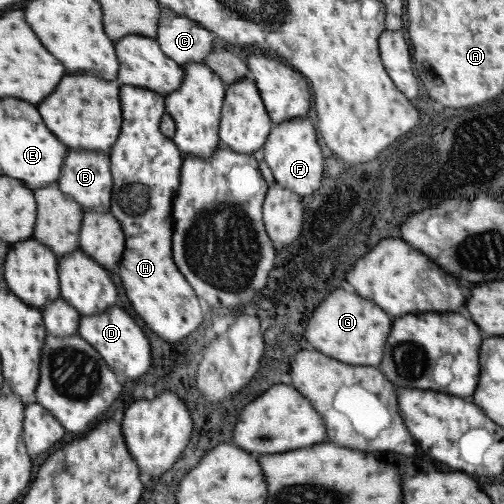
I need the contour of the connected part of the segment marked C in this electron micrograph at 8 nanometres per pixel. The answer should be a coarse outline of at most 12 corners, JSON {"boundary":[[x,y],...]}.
{"boundary":[[160,6],[156,37],[179,66],[203,63],[213,35]]}

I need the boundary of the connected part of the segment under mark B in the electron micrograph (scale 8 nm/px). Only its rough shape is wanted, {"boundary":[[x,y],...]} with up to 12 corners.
{"boundary":[[68,149],[56,182],[83,210],[109,210],[105,153]]}

